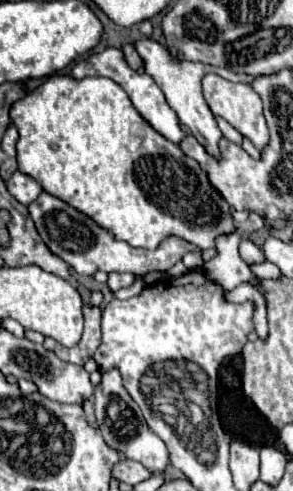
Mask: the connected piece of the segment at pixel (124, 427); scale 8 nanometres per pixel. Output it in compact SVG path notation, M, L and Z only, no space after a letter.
M117 369L105 373L101 385L95 389L95 417L99 421L99 429L101 429L107 445L113 447L121 457L143 463L145 469L149 469L149 473L163 473L167 469L167 465L171 463L165 443L147 427L147 423L141 415L141 409L125 391Z

